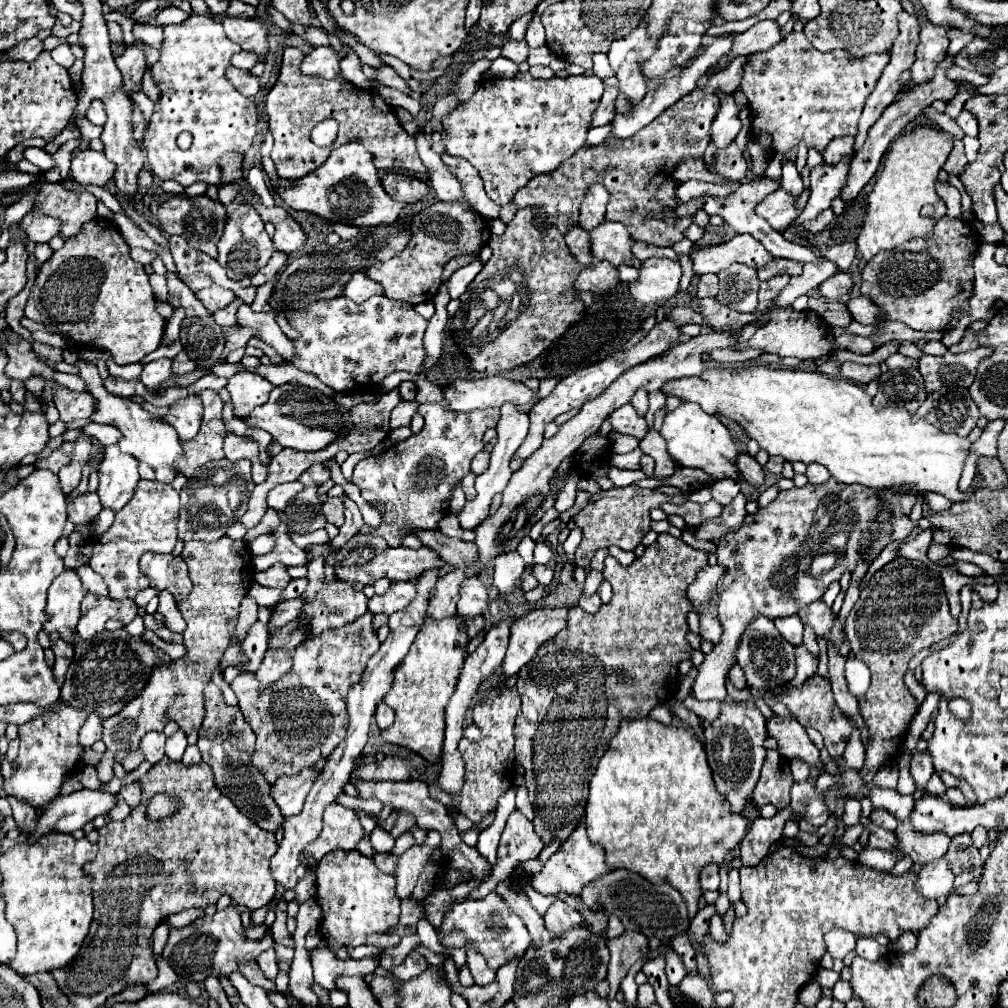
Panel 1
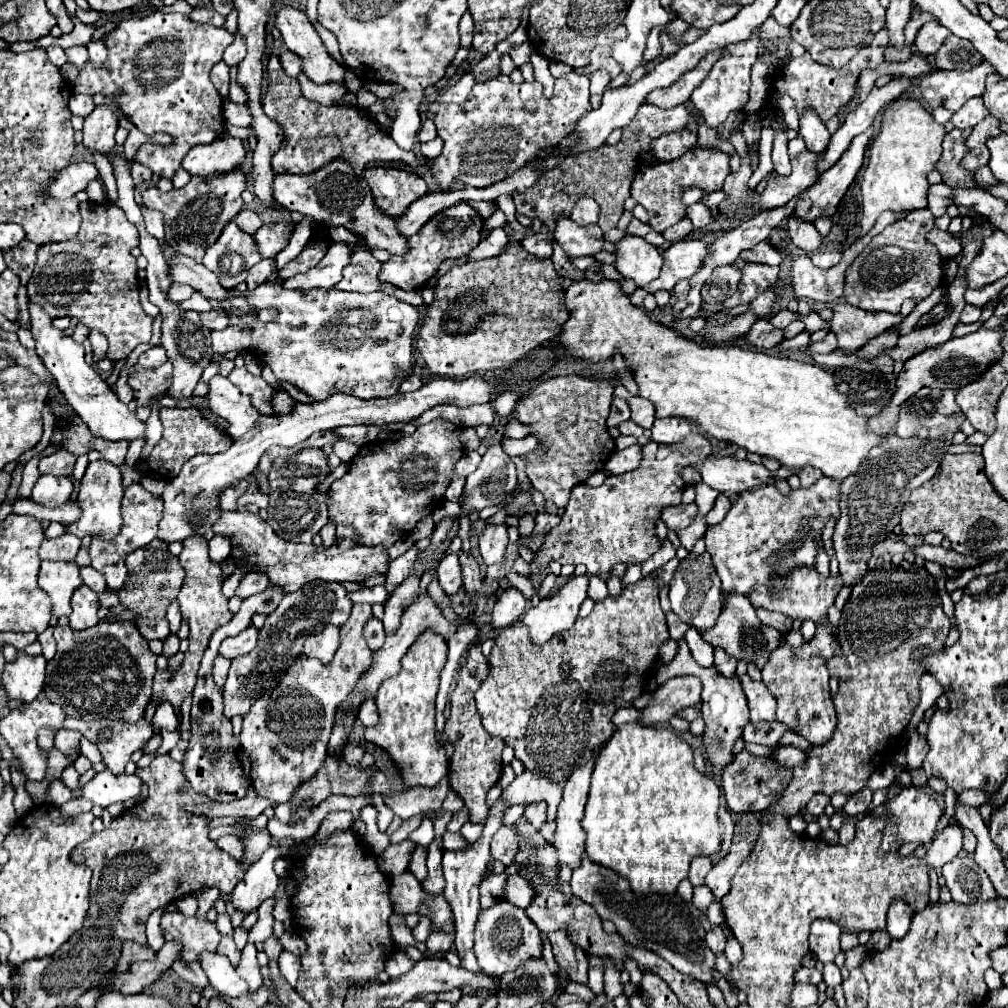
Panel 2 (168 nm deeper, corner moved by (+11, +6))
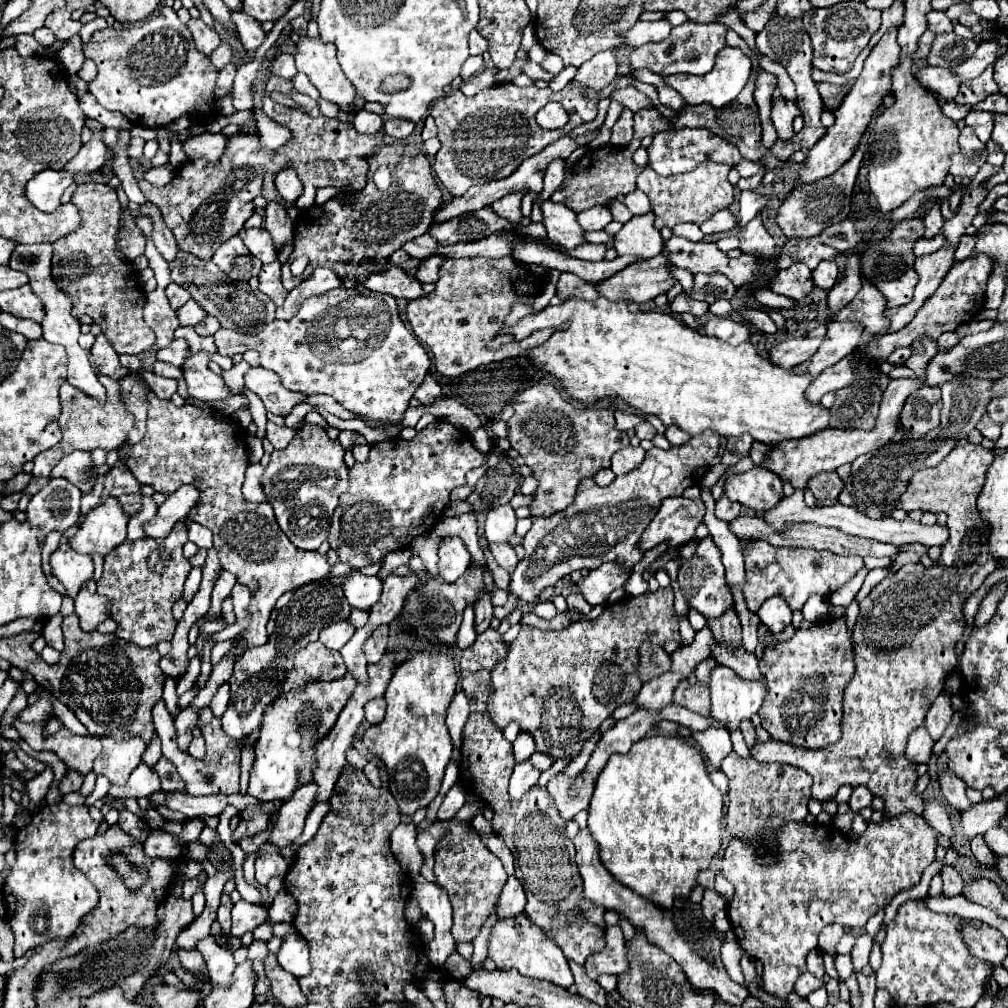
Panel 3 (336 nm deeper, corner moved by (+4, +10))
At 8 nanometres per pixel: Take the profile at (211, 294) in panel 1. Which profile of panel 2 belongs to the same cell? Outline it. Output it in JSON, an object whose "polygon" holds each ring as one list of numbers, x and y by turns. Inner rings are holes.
{"polygon":[[195,292,189,300,181,302,181,304,179,304,179,308,181,308,183,312,187,312,187,310,195,310,195,312,209,312,209,310,211,310,211,304,209,304,209,300,207,300,207,298,203,298,199,292]]}

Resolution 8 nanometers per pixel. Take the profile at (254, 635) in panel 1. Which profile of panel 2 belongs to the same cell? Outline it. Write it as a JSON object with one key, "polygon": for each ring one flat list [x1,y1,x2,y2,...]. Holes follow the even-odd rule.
{"polygon":[[215,658,215,666,213,666,213,676,215,676,215,684,223,686,227,680,227,670,229,670,231,660,223,660,223,658]]}

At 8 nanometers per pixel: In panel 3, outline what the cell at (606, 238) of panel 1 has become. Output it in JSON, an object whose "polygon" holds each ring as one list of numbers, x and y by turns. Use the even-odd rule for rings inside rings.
{"polygon":[[546,200,542,204,542,212,544,212,544,226,548,232,548,238,554,244,560,244,566,250,574,250,580,244,586,242,584,238,584,230,580,228,578,220,576,220,576,212,572,212,570,208,556,204,552,200]]}

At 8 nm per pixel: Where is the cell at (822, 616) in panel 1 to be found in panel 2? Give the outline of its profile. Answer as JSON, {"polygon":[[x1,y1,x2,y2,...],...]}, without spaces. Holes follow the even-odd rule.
{"polygon":[[799,566,797,570,793,570,791,574,787,574,785,578,771,578,771,582,767,582,767,586,755,586,755,590,751,590,749,600,755,608,765,608,765,610,775,610,781,612,789,618,799,618,799,620,813,620,819,622,827,616,827,608,835,602,839,590,843,586,843,580,837,578,819,578,819,572,807,566]]}

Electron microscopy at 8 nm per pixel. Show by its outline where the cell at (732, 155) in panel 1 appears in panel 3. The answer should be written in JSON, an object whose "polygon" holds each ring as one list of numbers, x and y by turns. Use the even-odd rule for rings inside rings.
{"polygon":[[702,162,694,170,686,174,678,174,674,178,662,178,652,168,644,168,638,176,638,188,650,198,652,212,656,214,656,228,662,226,674,228,680,222,694,222,702,224,708,220,714,212,728,208,734,200,734,186,728,182,728,172,732,166,722,162]]}

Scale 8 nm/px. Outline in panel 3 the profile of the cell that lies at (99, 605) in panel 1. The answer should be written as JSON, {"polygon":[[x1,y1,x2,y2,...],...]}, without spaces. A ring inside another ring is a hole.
{"polygon":[[94,580,86,582,80,588,74,604,76,604,76,614,80,616,80,628,84,632,94,632,98,628,98,624,102,624,106,618,110,618,112,602,110,602,110,598,104,598,96,592]]}

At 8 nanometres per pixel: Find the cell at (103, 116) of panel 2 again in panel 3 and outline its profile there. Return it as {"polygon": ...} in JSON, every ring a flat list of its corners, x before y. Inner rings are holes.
{"polygon":[[102,128,94,130,92,140,80,148,76,158,72,158,72,162,66,164,64,170,74,170,74,174,78,174,78,172,92,172,92,170,102,168,110,152,110,148,102,140,102,134,104,134]]}

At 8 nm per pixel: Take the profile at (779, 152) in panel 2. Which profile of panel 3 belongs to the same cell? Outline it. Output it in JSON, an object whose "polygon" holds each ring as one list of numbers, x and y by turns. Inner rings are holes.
{"polygon":[[774,90,772,94,772,122,776,126,778,138,782,142,790,142,794,138,794,128,792,128,792,120,801,115,798,104,784,100,780,96,778,90]]}

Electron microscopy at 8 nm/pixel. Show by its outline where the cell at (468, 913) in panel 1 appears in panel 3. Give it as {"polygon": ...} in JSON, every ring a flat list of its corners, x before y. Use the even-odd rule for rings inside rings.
{"polygon":[[520,912,512,918,500,918,490,934,488,940,488,958,494,960,498,970,518,970,522,976,548,980,556,986,570,988,574,984,574,978,570,974,570,966,562,950,558,950,558,944,552,936,544,934,542,928,538,928,534,922,530,922,530,916]]}

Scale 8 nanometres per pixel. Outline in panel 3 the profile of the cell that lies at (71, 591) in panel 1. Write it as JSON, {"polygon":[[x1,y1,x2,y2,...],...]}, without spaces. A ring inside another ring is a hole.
{"polygon":[[62,542,60,548,50,556,50,566,52,566,52,574,66,588,66,596,70,598,76,598,82,582,92,580,94,574,92,558,70,550,66,542]]}

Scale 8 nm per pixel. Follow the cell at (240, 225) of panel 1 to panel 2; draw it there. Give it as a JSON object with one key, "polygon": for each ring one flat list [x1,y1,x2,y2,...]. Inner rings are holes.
{"polygon":[[229,222,219,240,207,248,203,256,205,268,209,268,223,288,235,288,245,282,247,272,261,260,253,236,239,230,235,222]]}

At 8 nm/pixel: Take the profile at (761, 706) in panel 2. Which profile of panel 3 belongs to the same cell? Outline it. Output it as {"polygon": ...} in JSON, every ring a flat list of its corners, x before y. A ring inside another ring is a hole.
{"polygon":[[714,642,714,654,712,656,718,660,718,664,726,664,728,668,738,672,745,680,758,680,766,686,766,678,760,672,759,660,756,660,756,656,746,652,744,648,738,650,738,654,730,654,730,650,722,650,722,646,718,646]]}

